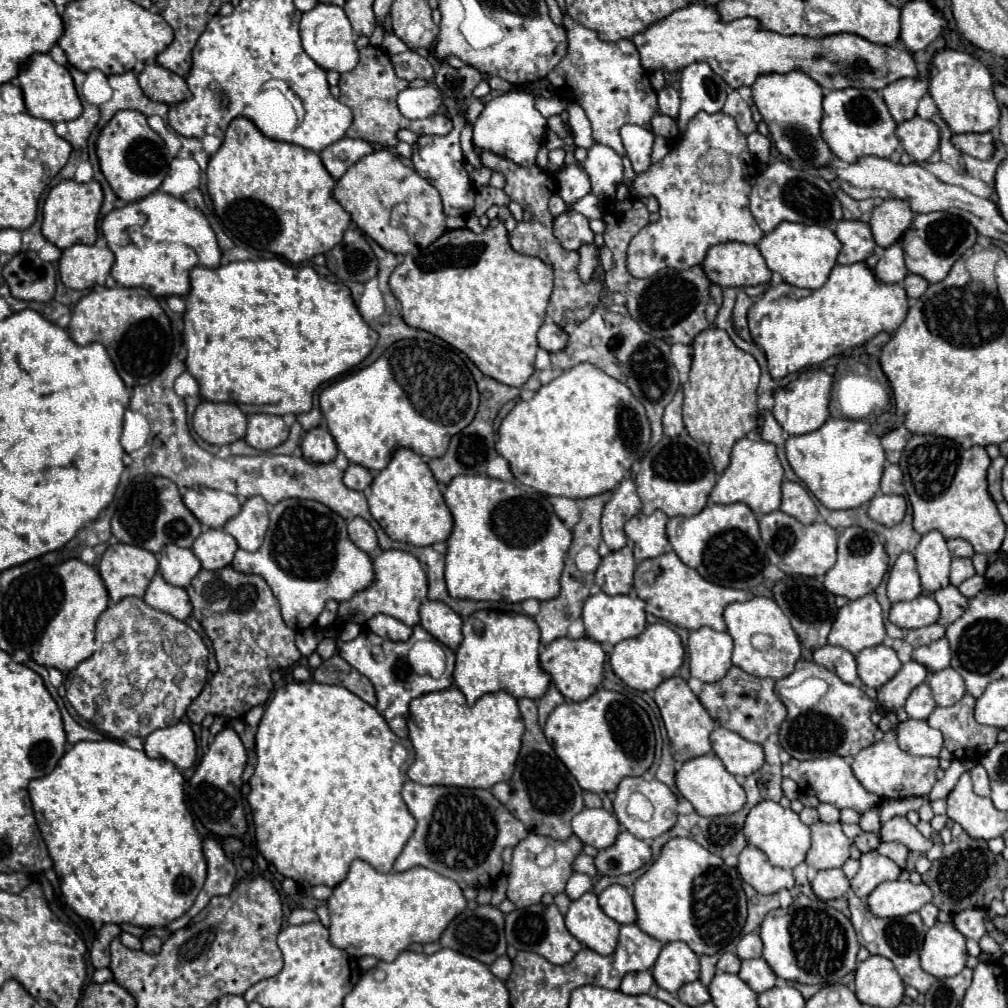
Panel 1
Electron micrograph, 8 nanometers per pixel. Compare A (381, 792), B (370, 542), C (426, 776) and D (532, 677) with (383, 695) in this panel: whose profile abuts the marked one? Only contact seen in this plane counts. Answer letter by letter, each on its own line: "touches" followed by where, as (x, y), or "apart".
A: touches (388, 724)
B: apart
C: touches (416, 698)
D: touches (453, 668)

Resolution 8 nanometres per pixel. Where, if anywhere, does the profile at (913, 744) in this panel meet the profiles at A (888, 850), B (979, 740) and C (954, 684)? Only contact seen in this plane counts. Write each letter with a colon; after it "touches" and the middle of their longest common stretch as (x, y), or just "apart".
A: apart
B: touches (937, 730)
C: apart

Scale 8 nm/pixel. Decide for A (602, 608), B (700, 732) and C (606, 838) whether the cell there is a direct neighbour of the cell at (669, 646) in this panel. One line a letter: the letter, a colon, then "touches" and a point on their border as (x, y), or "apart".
A: touches (630, 638)
B: touches (663, 680)
C: apart

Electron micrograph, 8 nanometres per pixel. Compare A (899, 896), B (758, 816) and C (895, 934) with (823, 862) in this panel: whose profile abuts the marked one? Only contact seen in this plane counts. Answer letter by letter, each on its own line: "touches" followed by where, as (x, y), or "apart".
A: apart
B: touches (810, 843)
C: apart

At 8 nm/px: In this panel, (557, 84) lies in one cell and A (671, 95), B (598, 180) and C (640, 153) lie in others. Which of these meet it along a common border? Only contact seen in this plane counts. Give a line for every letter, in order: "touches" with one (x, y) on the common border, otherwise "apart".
A: touches (657, 102)
B: touches (609, 148)
C: touches (633, 124)

